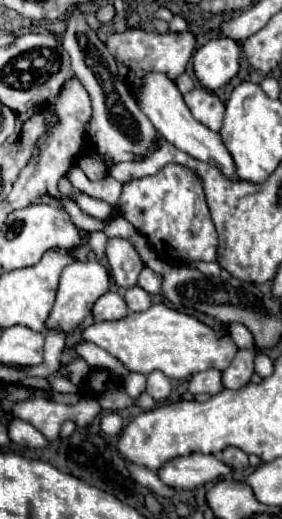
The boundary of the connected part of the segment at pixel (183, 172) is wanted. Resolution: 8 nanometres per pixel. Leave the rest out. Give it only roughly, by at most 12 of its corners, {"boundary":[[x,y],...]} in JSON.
{"boundary":[[182,165],[126,183],[124,217],[166,261],[216,261],[202,183]]}

